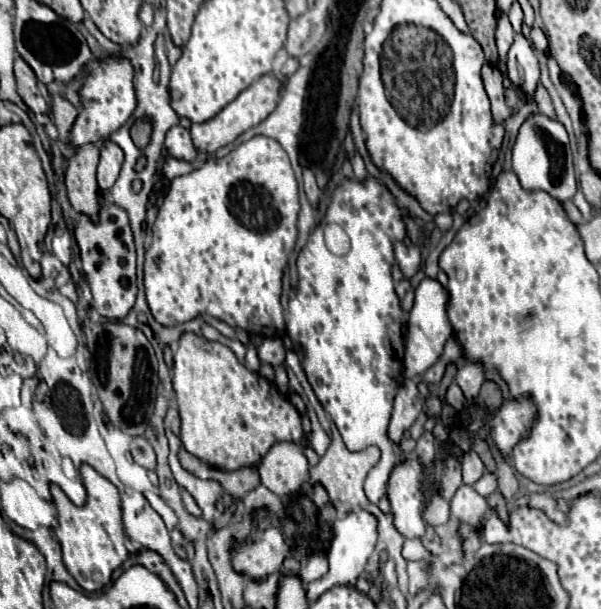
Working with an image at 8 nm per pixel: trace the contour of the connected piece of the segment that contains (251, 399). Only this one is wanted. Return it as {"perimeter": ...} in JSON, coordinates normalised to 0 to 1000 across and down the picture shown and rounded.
{"perimeter":[[[304,547],[295,563],[288,593],[288,635],[295,645],[295,665],[301,678],[301,727],[318,747],[331,750],[348,767],[368,773],[421,767],[461,724],[501,724],[504,701],[498,675],[481,662],[481,655],[468,649],[454,626],[444,626],[431,612],[421,612],[408,599],[401,599],[378,567],[344,560],[328,547]]]}

